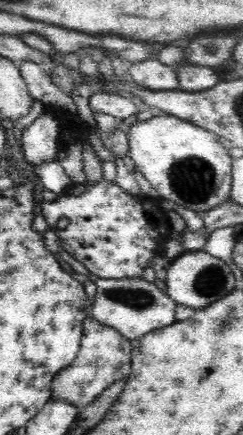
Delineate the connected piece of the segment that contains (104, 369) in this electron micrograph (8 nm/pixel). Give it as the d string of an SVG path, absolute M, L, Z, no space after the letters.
M93 317L84 319L81 348L74 361L52 380L49 387L51 399L67 399L80 410L87 407L110 385L130 375L132 354L130 340L118 330L98 323Z

